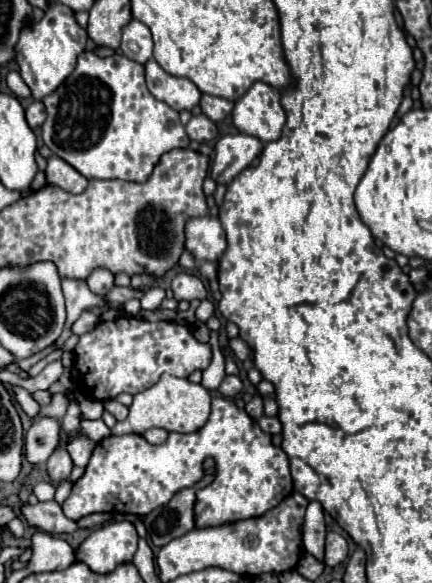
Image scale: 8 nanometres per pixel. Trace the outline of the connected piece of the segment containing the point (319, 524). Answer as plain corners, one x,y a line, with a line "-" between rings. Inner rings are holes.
311,501
305,515
305,527
303,527
303,545
307,553
311,553
315,559
323,561
323,549
325,549
325,517
323,507
317,501

